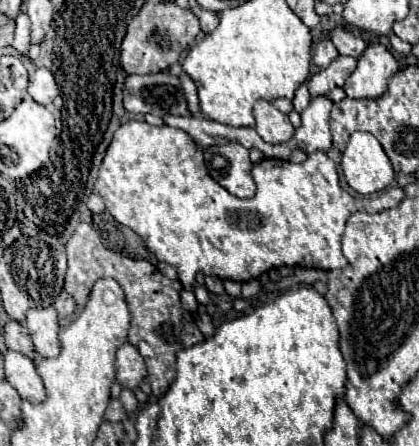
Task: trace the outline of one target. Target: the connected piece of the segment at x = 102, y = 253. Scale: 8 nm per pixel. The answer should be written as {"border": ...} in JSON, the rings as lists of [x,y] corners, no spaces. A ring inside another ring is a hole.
{"border":[[[79,223],[75,229],[75,235],[67,243],[67,275],[65,275],[65,289],[75,297],[77,305],[85,305],[89,291],[93,283],[99,277],[113,277],[121,283],[129,311],[131,311],[131,329],[129,329],[129,343],[135,345],[141,355],[145,357],[147,369],[149,369],[149,381],[153,387],[153,395],[161,397],[169,389],[169,385],[175,379],[175,357],[177,351],[185,347],[191,347],[195,343],[201,343],[205,337],[197,329],[193,317],[189,311],[183,309],[179,291],[183,289],[179,281],[173,281],[165,277],[157,267],[151,263],[145,263],[143,259],[135,261],[129,257],[123,257],[121,253],[109,251],[101,243],[101,235],[97,229],[93,229],[87,223]]]}

